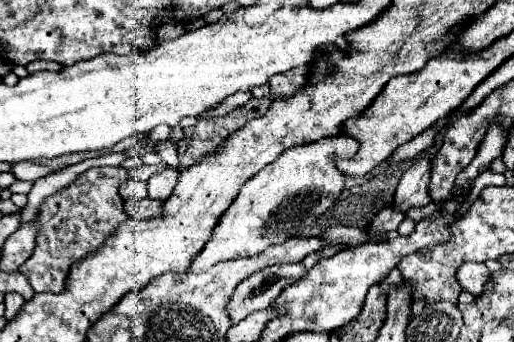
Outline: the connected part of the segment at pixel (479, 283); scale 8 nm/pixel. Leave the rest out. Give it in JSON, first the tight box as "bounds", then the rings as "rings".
{"bounds":[457,262,491,296],"rings":[[[467,262],[457,270],[457,282],[461,284],[461,288],[475,296],[483,292],[489,276],[491,274],[483,262]]]}

